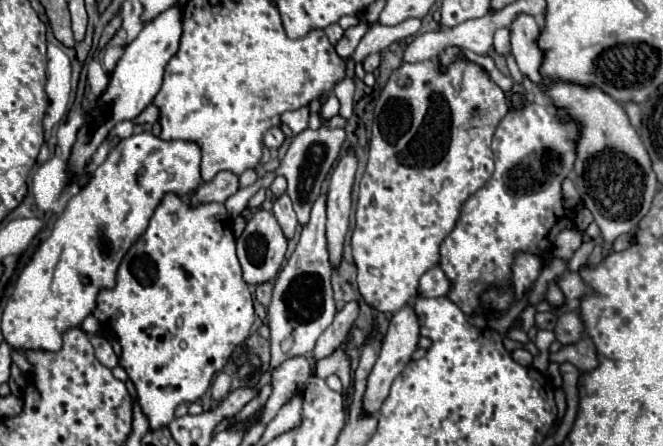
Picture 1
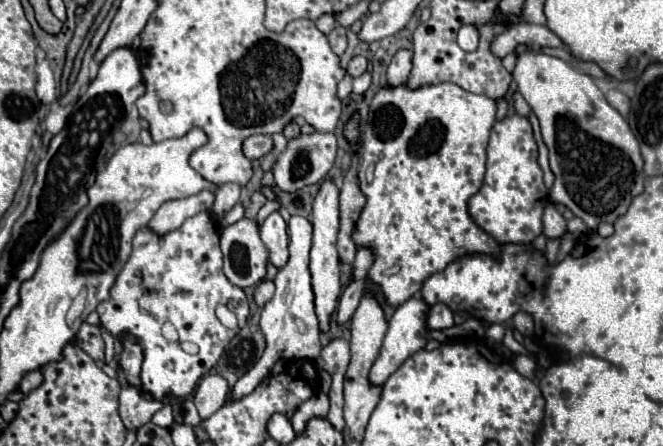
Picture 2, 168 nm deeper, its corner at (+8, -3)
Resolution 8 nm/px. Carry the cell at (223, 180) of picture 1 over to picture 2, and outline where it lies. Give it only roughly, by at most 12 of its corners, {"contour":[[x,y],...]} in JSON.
{"contour":[[216,193],[168,201],[148,225],[158,235],[188,217],[210,211]]}

